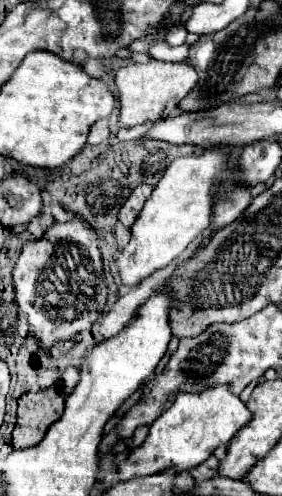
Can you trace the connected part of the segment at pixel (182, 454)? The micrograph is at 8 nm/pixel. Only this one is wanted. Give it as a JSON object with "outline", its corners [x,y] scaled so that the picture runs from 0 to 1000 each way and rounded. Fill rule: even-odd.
{"outline":[[[816,778],[738,782],[709,794],[631,790],[617,815],[532,859],[518,891],[475,903],[461,923],[426,935],[426,968],[553,956],[589,944],[631,944],[638,952],[674,948],[730,931],[773,899],[809,895],[851,863],[887,855],[887,847],[894,831],[872,827],[872,815],[816,790]]]}

